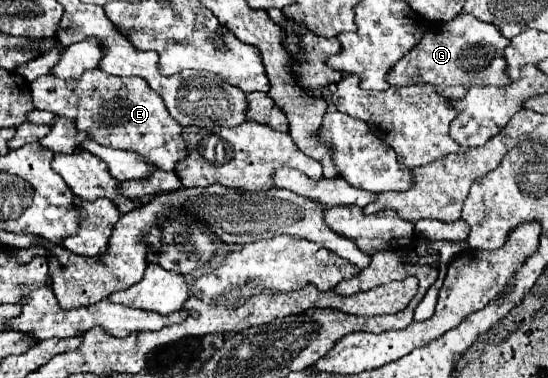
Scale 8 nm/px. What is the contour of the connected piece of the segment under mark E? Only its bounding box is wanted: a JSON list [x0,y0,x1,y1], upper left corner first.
[31,69,187,171]

